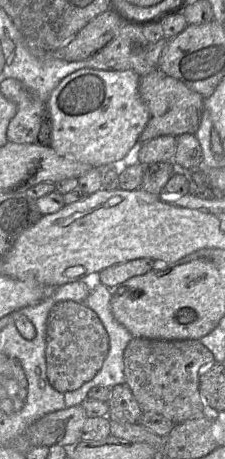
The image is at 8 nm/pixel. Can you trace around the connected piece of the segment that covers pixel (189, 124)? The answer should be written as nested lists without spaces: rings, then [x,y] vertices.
[[[155,69],[140,78],[139,94],[149,111],[149,121],[139,137],[139,143],[166,135],[174,137],[182,134],[194,135],[198,130],[204,111],[205,98],[179,80]]]

